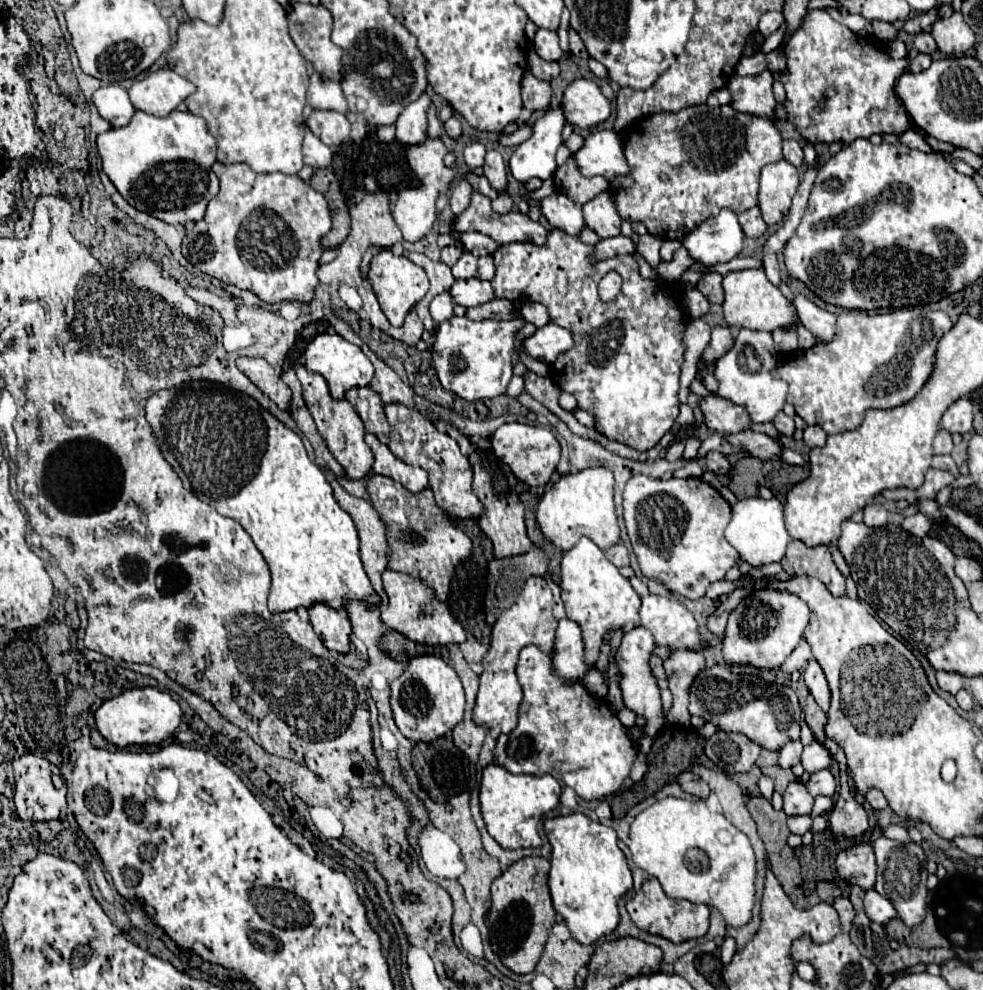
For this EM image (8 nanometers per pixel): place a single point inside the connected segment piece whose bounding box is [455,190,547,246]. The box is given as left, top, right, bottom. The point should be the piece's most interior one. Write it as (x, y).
(514, 227)

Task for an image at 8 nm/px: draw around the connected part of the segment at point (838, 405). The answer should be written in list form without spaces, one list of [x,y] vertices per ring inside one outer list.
[[[921,305],[892,310],[879,308],[872,312],[843,310],[837,316],[837,332],[833,340],[815,340],[815,344],[809,350],[797,350],[789,354],[789,360],[777,366],[773,374],[789,384],[789,404],[795,406],[795,412],[809,426],[821,426],[825,434],[855,430],[861,426],[867,410],[897,408],[901,404],[911,402],[919,394],[919,390],[933,374],[937,344],[951,328],[953,322],[943,310],[925,310]]]

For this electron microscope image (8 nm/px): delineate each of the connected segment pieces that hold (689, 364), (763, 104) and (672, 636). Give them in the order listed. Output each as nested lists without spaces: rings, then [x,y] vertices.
[[[691,318],[685,328],[683,344],[685,344],[685,362],[681,368],[681,390],[679,390],[679,400],[681,404],[687,404],[687,394],[689,394],[689,384],[697,374],[697,360],[703,354],[711,340],[711,326],[701,320],[701,318]]]
[[[765,70],[757,76],[733,76],[731,82],[727,84],[731,92],[731,106],[737,112],[745,112],[751,116],[767,118],[771,122],[777,120],[775,110],[777,102],[773,96],[773,76]]]
[[[645,596],[641,606],[641,626],[651,630],[657,646],[693,652],[705,648],[697,620],[675,596]]]

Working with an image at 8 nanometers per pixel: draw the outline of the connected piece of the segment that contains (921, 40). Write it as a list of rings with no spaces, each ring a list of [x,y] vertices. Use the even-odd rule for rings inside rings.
[[[921,32],[915,36],[915,42],[913,42],[913,48],[917,52],[923,52],[923,54],[933,54],[937,50],[937,44],[933,42],[933,36],[927,34],[927,32]]]

